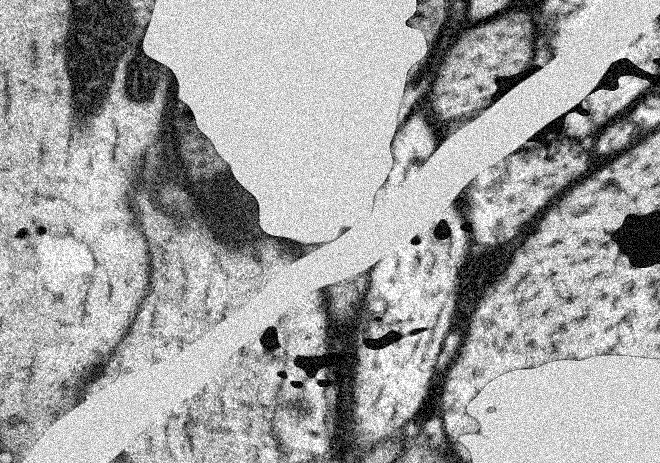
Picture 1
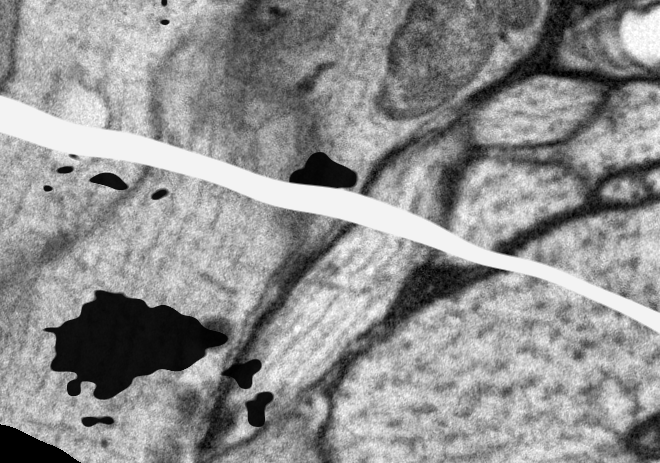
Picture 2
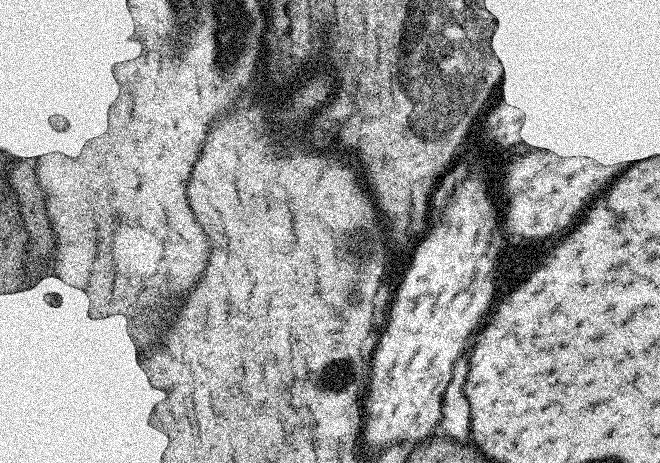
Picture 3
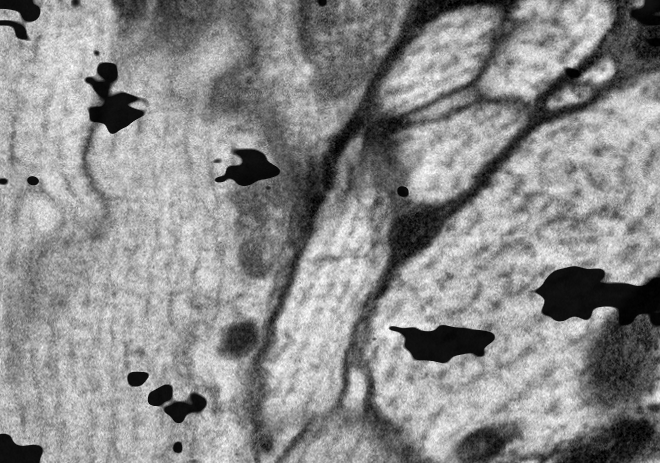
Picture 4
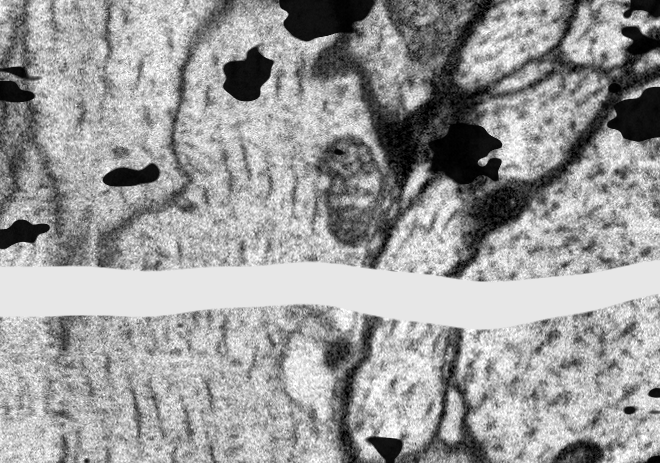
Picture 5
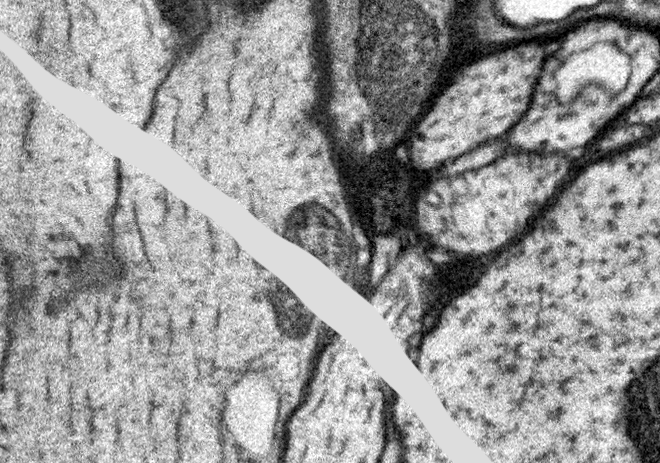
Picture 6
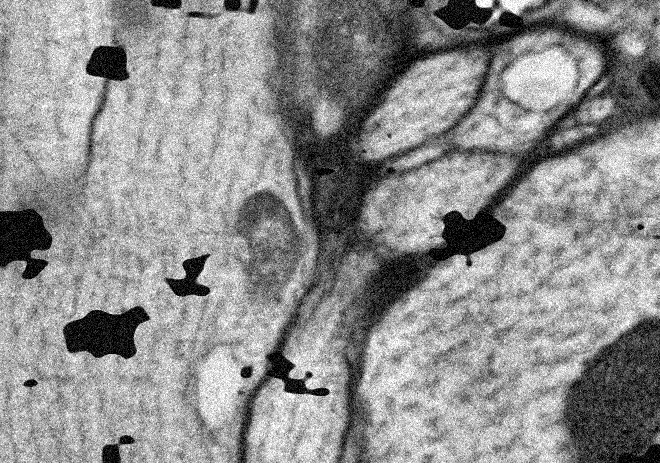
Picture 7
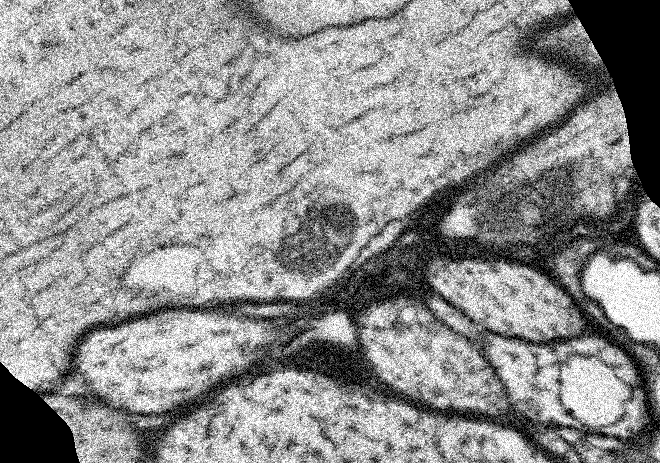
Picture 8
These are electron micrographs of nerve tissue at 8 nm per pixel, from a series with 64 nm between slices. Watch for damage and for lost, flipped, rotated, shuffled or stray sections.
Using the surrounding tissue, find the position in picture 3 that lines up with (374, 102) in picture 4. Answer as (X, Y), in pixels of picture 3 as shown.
(474, 138)

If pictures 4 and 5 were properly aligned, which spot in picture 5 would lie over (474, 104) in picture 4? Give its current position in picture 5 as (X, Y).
(560, 67)

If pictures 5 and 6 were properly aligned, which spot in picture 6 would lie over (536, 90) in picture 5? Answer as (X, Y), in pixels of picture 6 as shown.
(497, 165)

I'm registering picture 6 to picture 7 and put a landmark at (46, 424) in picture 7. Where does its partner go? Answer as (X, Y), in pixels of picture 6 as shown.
(79, 456)

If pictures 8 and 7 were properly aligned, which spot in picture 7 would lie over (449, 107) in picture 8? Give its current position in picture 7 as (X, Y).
(224, 57)

